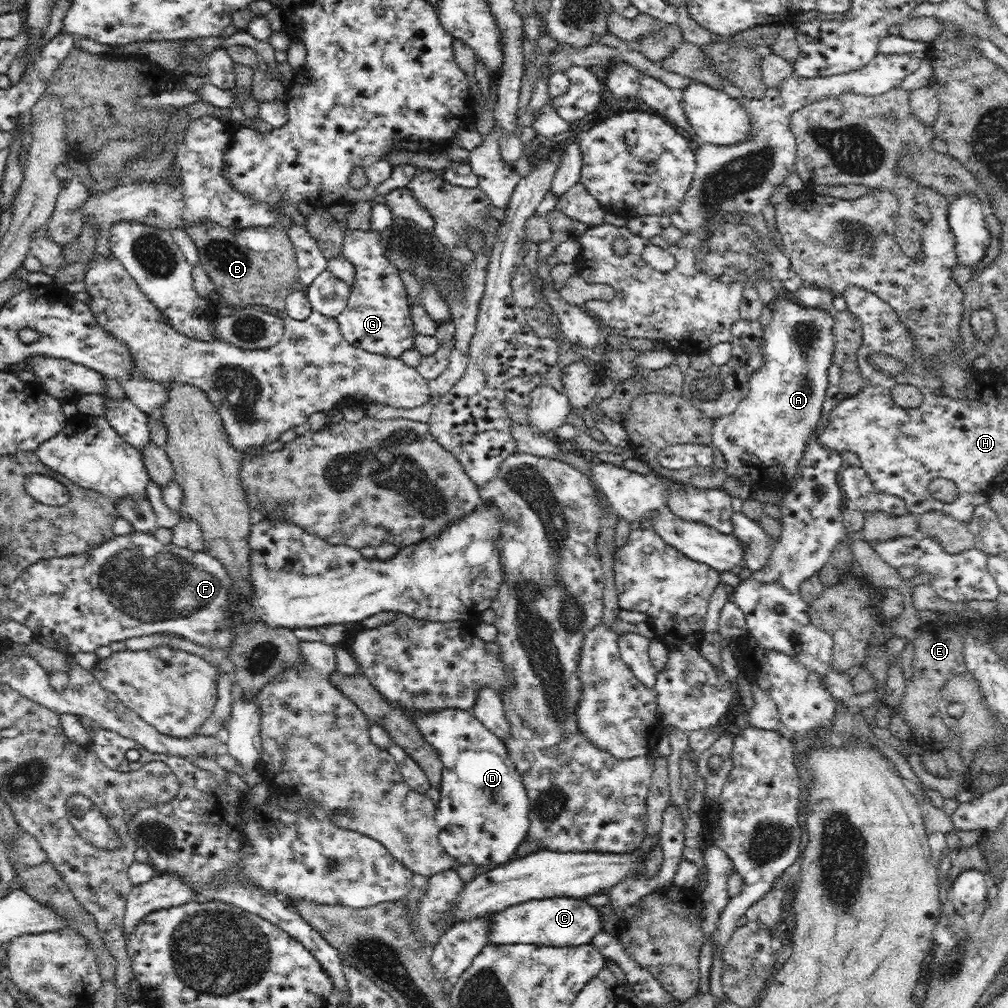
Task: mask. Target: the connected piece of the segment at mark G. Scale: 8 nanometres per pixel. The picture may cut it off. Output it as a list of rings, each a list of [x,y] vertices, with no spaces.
[[[346,229],[342,246],[343,256],[356,269],[354,288],[349,288],[346,309],[336,316],[340,331],[348,343],[368,352],[400,358],[404,350],[414,346],[414,323],[409,309],[409,297],[399,271],[386,257],[377,230]]]

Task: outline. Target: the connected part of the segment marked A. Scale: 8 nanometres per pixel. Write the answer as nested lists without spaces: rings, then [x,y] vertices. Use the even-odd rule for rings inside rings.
[[[771,280],[770,282],[775,286],[776,294],[781,290],[783,291],[784,295],[783,299],[779,299],[776,305],[772,304],[771,308],[774,315],[771,318],[771,322],[765,328],[762,337],[764,366],[762,366],[760,370],[756,371],[755,374],[750,376],[748,394],[737,406],[737,409],[734,410],[734,412],[730,415],[722,415],[720,418],[713,419],[714,424],[712,424],[711,442],[716,448],[718,448],[718,450],[720,450],[720,452],[722,452],[725,461],[727,462],[726,473],[730,477],[735,478],[744,484],[751,484],[755,487],[755,489],[764,487],[773,489],[775,491],[780,491],[791,488],[791,484],[799,477],[799,460],[804,456],[808,437],[811,436],[813,428],[819,423],[821,417],[823,402],[825,401],[827,390],[829,389],[829,368],[834,362],[834,319],[832,318],[831,312],[818,308],[804,307],[798,303],[794,304],[794,302],[790,302],[788,298],[785,297],[786,295],[782,283],[780,283],[778,280]]]

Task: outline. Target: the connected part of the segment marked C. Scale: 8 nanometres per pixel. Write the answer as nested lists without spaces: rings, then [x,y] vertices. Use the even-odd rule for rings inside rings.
[[[554,897],[542,900],[530,900],[493,913],[488,918],[490,923],[490,934],[488,934],[488,943],[492,945],[503,944],[538,944],[552,946],[576,946],[592,943],[592,938],[604,929],[604,923],[599,907],[593,907],[585,902],[584,899],[575,899],[570,897]]]

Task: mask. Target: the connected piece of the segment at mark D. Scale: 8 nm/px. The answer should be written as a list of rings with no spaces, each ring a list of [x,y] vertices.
[[[444,708],[432,714],[421,714],[417,710],[413,712],[408,709],[405,714],[420,728],[422,737],[436,749],[443,762],[441,797],[437,804],[435,821],[439,828],[439,842],[444,851],[460,865],[502,865],[512,861],[514,852],[528,838],[529,798],[522,777],[516,771],[516,764],[508,757],[508,750],[503,742],[476,719],[473,709]]]

